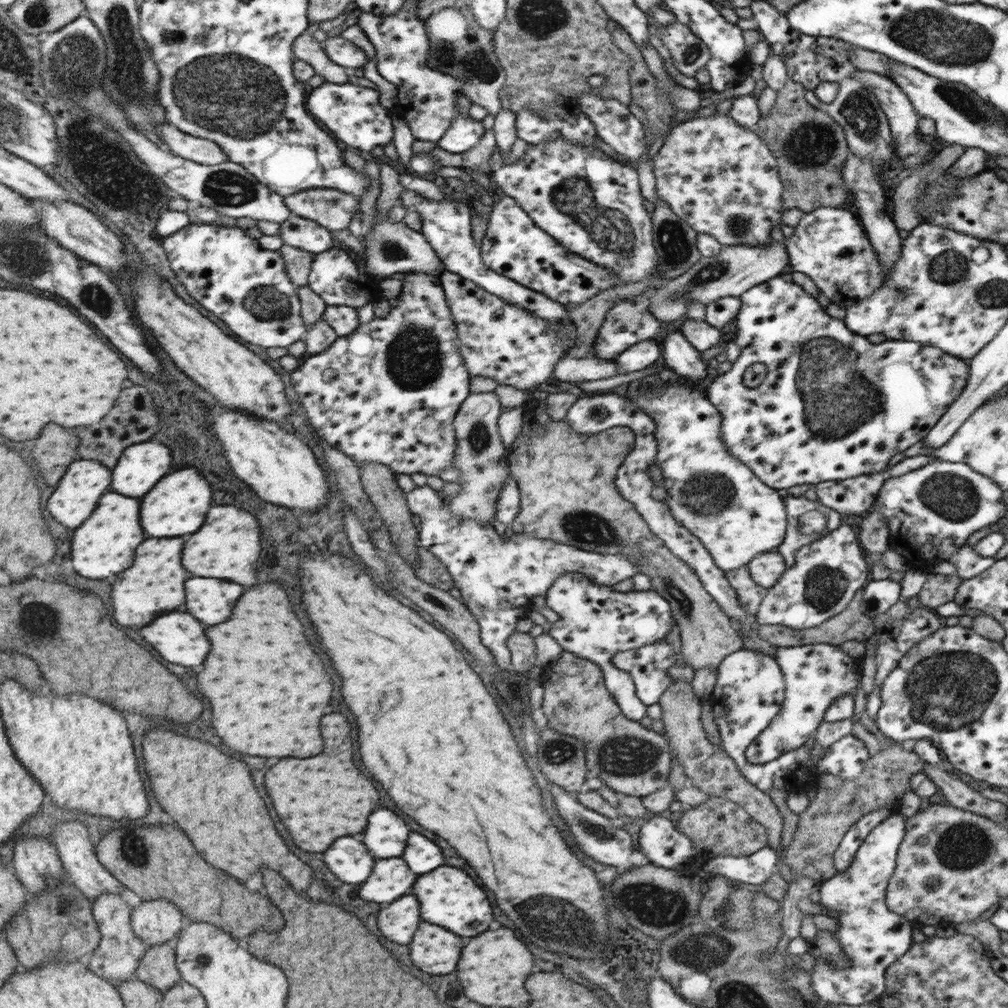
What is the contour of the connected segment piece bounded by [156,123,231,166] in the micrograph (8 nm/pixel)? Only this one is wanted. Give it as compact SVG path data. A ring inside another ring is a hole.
M165 123L156 129L165 146L169 146L171 152L180 158L206 166L219 166L231 162L221 146L211 140L187 134L178 127Z

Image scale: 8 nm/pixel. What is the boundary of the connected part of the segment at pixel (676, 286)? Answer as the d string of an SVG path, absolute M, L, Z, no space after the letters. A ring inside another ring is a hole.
M769 241L766 245L721 245L716 255L701 256L683 274L668 280L657 291L647 291L645 297L650 304L649 312L659 322L677 325L685 317L685 305L696 300L706 305L723 297L737 297L748 292L753 286L770 281L781 273L788 271L788 253L785 242Z

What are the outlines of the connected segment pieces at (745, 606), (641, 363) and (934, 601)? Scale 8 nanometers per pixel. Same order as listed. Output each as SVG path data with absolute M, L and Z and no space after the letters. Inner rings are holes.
M748 565L724 571L724 577L735 591L738 606L745 614L754 615L763 600L767 589L754 582Z
M645 340L628 346L613 363L618 374L627 374L628 372L635 372L635 370L643 370L653 362L660 361L659 356L660 345L658 340Z
M955 574L927 575L921 590L916 594L918 603L921 606L929 606L930 609L935 609L949 600L953 600L956 594L956 588L960 584L961 578Z

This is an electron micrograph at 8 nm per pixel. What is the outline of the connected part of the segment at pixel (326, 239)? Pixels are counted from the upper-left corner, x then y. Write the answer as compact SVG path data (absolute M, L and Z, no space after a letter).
M296 215L280 225L279 234L285 245L300 248L314 255L335 246L331 230L317 222Z

